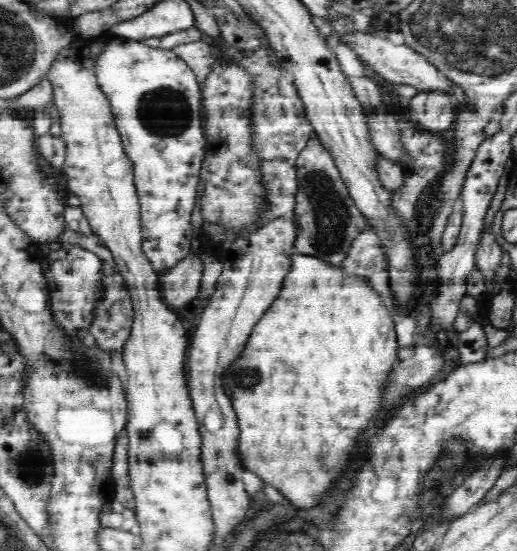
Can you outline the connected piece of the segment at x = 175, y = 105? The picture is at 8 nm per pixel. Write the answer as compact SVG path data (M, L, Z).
M111 36L98 51L101 55L95 60L94 75L110 100L122 146L134 164L134 183L141 207L142 252L155 274L164 275L192 254L192 211L196 207L196 187L207 144L200 117L200 84L193 68L172 50L149 47L142 40Z

